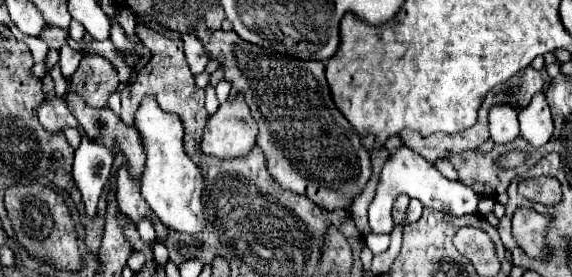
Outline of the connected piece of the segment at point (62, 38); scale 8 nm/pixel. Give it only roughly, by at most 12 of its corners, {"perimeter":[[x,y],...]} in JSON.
{"perimeter":[[49,24],[39,34],[49,48],[67,44],[67,30]]}

